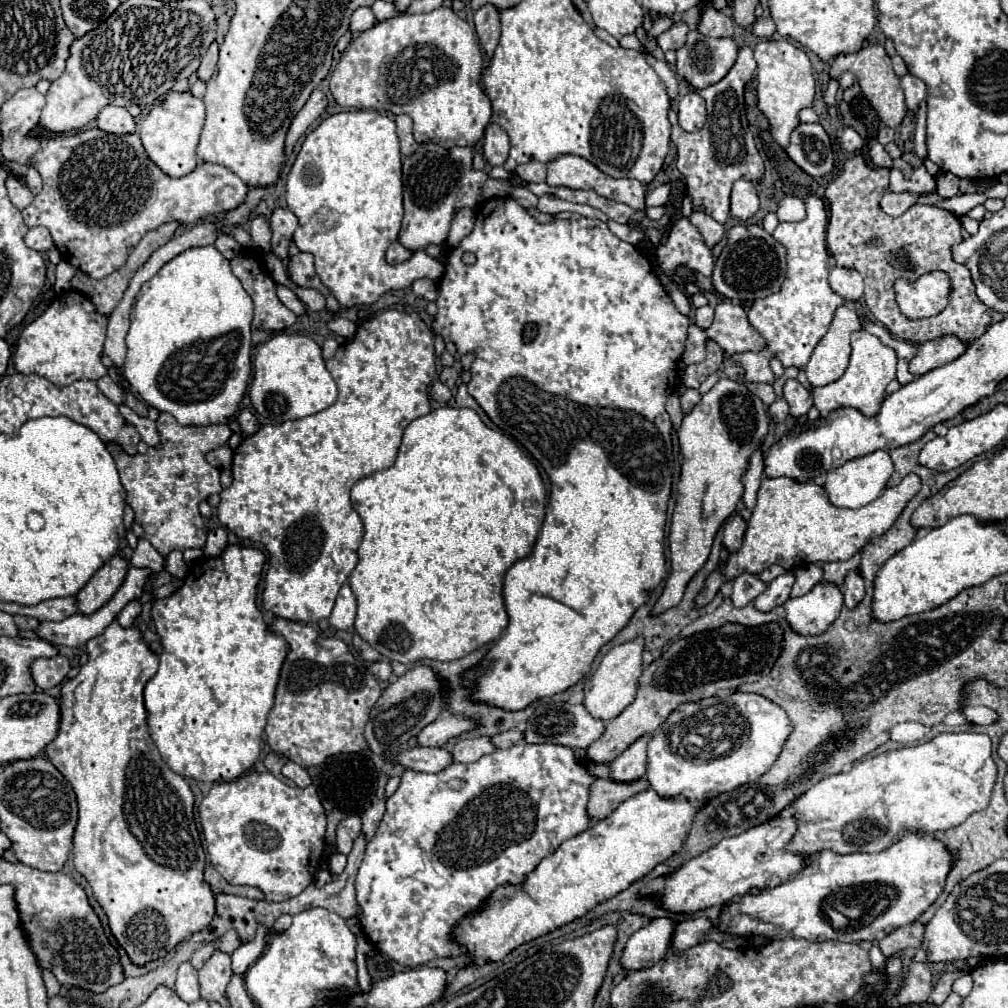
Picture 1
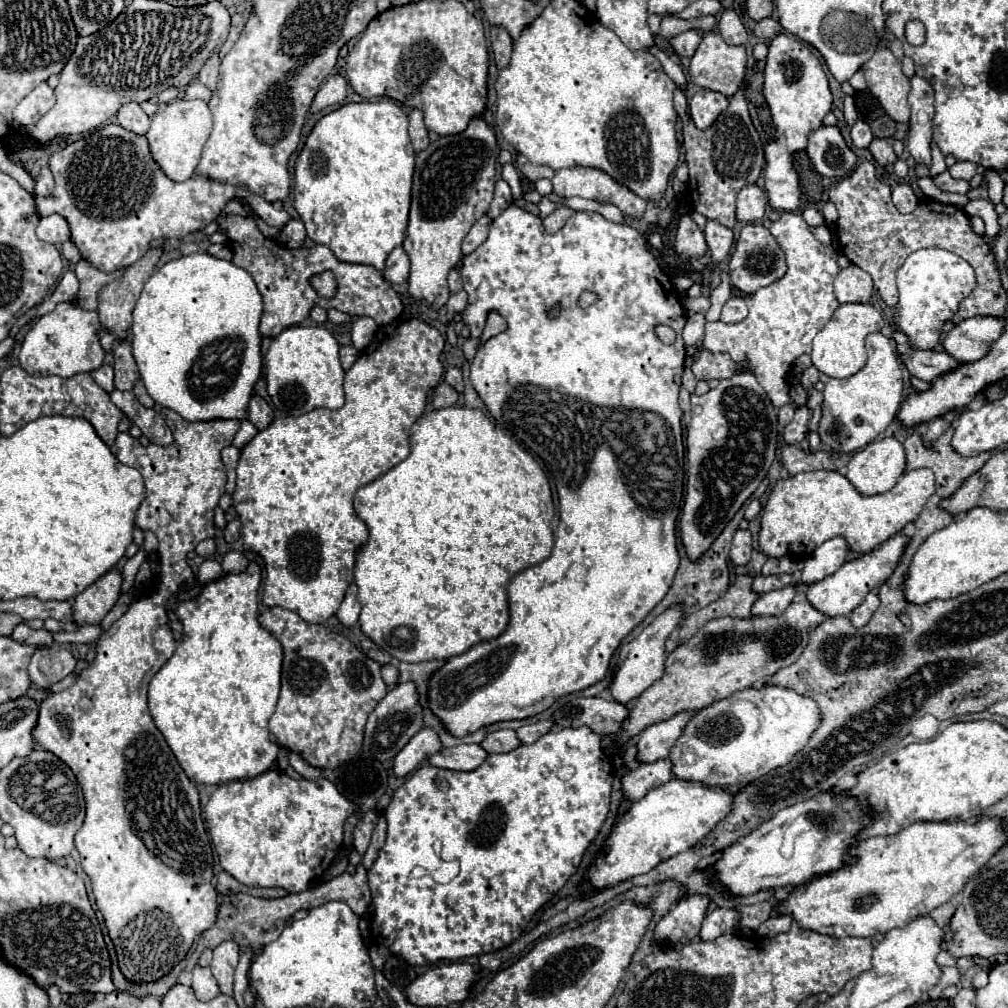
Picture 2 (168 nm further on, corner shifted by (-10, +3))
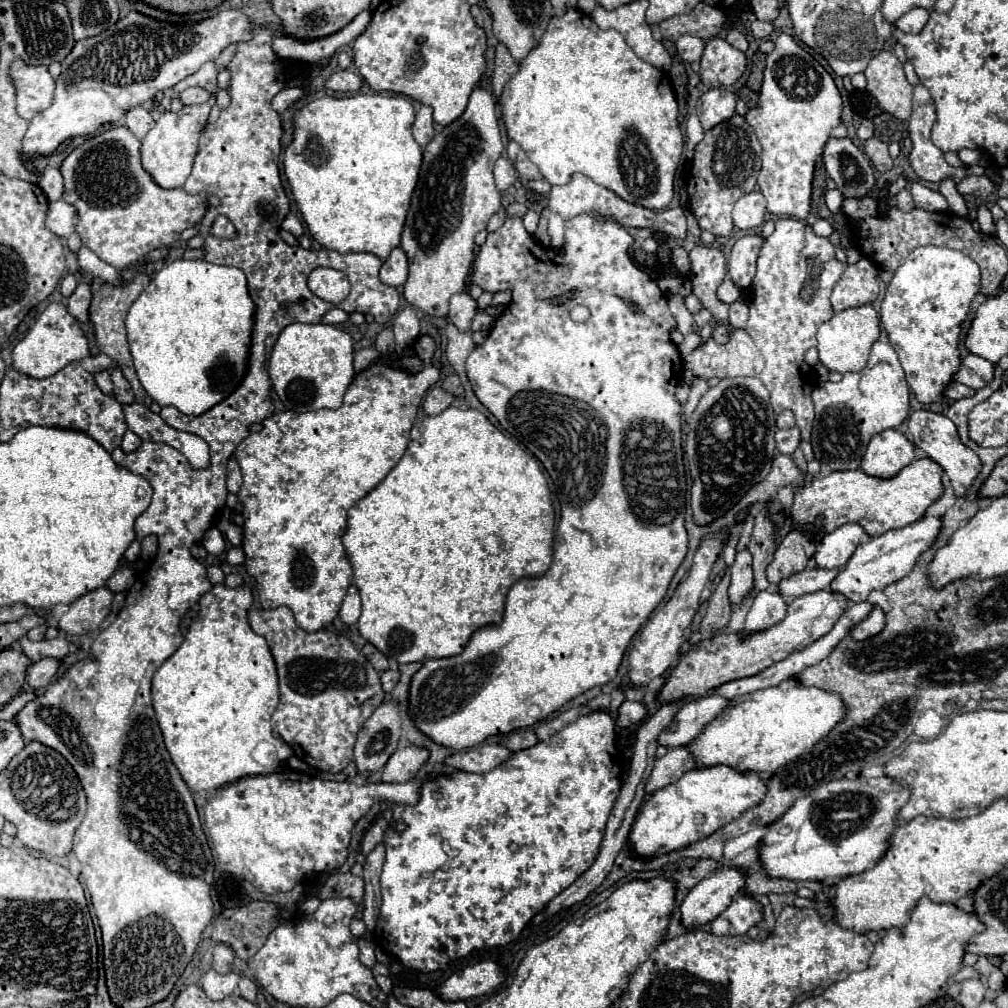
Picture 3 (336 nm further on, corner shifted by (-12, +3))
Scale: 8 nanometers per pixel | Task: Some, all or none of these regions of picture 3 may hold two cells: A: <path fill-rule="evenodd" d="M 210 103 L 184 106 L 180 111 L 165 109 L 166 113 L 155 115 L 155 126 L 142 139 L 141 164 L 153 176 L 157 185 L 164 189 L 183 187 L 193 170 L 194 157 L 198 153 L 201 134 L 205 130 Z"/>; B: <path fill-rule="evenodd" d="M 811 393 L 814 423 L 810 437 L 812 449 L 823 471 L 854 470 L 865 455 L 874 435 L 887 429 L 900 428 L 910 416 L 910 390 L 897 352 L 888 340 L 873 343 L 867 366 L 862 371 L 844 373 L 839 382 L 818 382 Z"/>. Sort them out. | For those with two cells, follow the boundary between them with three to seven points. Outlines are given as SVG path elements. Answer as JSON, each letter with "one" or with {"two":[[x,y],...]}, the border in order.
{"A":"one","B":"one"}

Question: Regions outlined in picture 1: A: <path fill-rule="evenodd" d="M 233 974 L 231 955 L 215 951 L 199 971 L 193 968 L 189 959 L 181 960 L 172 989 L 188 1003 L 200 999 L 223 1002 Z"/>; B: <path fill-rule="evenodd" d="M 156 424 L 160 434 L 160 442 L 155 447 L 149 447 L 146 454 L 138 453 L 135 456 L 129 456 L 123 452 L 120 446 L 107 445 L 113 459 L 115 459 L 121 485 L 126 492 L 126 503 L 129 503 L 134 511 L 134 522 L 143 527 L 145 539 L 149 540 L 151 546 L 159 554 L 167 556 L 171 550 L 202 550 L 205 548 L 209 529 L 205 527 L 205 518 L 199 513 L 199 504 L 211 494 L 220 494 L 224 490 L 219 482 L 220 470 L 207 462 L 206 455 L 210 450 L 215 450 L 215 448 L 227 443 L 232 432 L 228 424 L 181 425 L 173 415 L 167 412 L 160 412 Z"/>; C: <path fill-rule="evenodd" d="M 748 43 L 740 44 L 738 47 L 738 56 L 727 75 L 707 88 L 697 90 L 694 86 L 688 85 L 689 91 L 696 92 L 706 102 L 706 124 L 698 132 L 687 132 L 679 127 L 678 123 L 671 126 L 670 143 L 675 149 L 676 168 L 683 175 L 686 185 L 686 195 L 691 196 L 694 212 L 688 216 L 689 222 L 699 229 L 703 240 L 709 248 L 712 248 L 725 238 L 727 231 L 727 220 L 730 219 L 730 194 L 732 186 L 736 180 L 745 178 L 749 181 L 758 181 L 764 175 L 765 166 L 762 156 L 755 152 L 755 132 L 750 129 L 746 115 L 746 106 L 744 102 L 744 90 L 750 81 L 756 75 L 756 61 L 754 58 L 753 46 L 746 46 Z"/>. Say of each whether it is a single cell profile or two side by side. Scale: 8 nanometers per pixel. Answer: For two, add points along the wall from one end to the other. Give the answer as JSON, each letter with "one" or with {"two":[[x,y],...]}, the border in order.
{"A":{"two":[[198,971],[197,983],[201,998]]},"B":"one","C":{"two":[[694,209],[702,207],[719,222],[725,224]]}}

